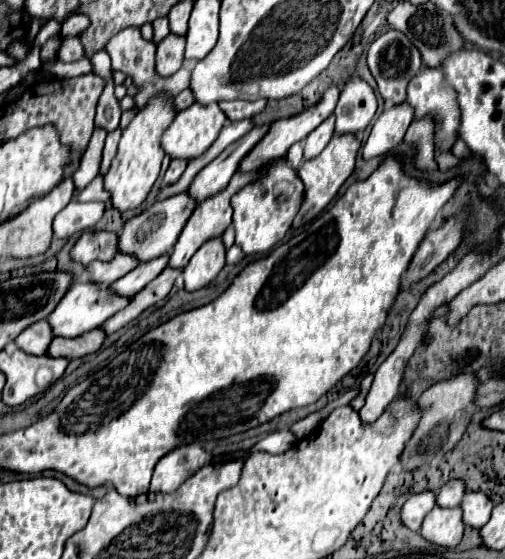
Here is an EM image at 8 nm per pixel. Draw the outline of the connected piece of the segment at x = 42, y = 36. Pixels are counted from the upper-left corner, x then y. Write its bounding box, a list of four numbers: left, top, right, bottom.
[36,19,60,45]

